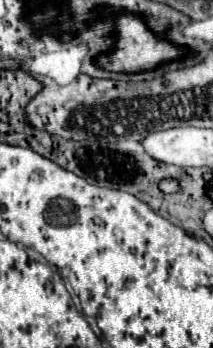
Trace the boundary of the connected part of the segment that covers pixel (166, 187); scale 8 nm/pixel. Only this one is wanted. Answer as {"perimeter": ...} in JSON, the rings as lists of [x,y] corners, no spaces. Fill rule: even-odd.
{"perimeter":[[[162,178],[158,188],[164,194],[176,194],[176,192],[180,192],[180,180],[176,180],[176,178]]]}

